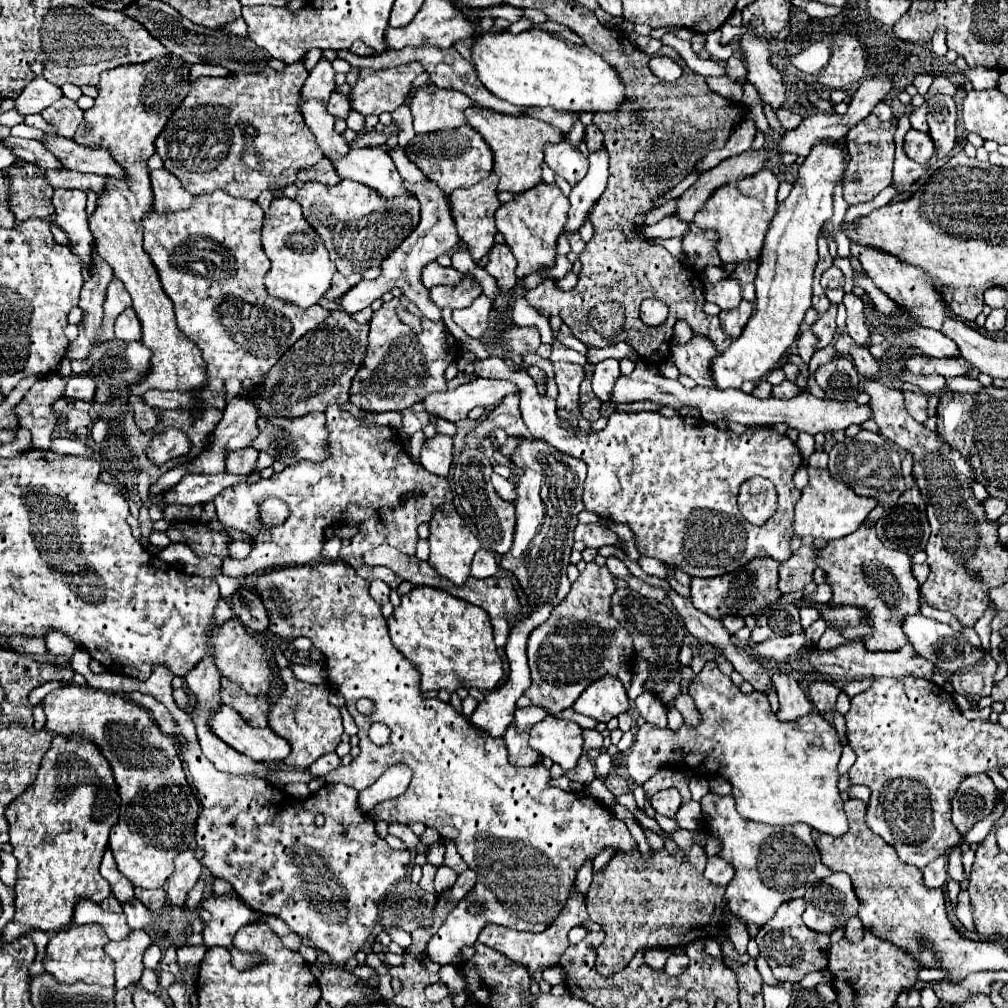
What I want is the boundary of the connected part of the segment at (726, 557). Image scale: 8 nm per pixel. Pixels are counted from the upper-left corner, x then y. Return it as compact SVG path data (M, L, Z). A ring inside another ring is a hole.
M490 355L486 359L474 359L474 373L478 377L508 379L522 389L520 411L532 437L542 439L560 453L582 459L588 465L582 493L584 509L596 513L602 519L628 525L634 535L636 549L642 557L656 557L664 565L682 569L690 577L718 577L746 565L758 555L770 555L780 563L792 555L788 541L794 535L794 505L800 499L800 491L792 485L792 475L802 465L802 455L786 435L778 435L770 427L760 427L756 431L736 435L732 431L720 431L718 427L714 427L714 423L708 423L704 419L680 415L668 419L656 411L612 413L608 417L608 425L602 431L584 435L582 431L576 431L576 425L574 431L566 431L558 425L556 403L538 393L532 377L526 371L514 371L504 363L504 359ZM754 475L770 479L778 491L778 509L764 525L748 523L740 515L740 509L736 505L740 485Z

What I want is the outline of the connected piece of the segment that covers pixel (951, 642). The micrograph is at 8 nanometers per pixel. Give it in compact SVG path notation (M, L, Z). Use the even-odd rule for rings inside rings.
M910 615L908 619L904 619L904 633L908 635L910 645L916 649L916 653L920 653L926 659L930 659L936 665L936 669L940 673L946 673L946 675L962 671L966 667L972 667L980 659L986 657L986 651L982 647L970 645L962 633L950 629L950 625L944 625L940 621L928 619L924 615Z

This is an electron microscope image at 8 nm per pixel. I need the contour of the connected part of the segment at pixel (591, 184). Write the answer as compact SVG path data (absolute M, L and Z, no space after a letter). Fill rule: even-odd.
M600 149L596 153L590 153L590 169L586 177L580 183L576 183L570 191L568 199L572 207L568 211L570 215L564 225L564 231L556 241L556 255L566 255L568 251L571 251L568 237L582 227L590 209L594 207L598 197L604 193L606 183L608 183L608 153Z

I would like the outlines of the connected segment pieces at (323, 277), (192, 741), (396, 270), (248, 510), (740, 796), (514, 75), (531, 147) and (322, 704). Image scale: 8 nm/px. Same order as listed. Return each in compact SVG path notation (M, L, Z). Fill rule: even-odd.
M274 197L270 211L264 215L262 247L272 263L270 271L264 275L264 285L272 297L308 309L330 289L330 279L336 273L336 267L328 259L328 251L320 235L316 235L302 217L302 207L294 199Z
M78 649L70 659L72 669L84 675L90 687L114 691L114 693L140 691L140 693L152 695L160 703L164 703L172 713L172 717L176 719L176 731L184 735L182 755L202 805L200 817L196 821L196 847L204 851L202 865L214 877L228 881L250 909L280 917L282 921L286 921L286 925L294 933L302 937L304 943L312 945L314 949L326 951L334 965L342 967L350 957L354 957L364 947L374 927L378 925L380 903L388 895L390 887L394 887L406 877L412 861L412 855L408 849L392 849L376 833L374 819L368 813L362 813L358 807L358 791L344 783L326 783L314 795L300 801L288 795L284 789L264 783L264 779L228 775L224 771L218 771L212 763L208 763L208 759L200 751L200 745L196 743L196 727L190 715L174 703L172 685L170 685L174 675L168 675L164 667L158 667L156 671L152 671L150 679L146 681L138 681L124 675L110 675L110 673L94 675L88 663L90 663L90 655L86 653L86 649ZM316 815L324 815L326 821L322 827L314 823Z
M428 181L428 183L408 183L408 189L414 191L414 195L420 201L420 223L416 225L416 229L392 251L392 255L388 255L388 259L384 259L382 263L382 273L378 279L374 281L360 281L358 285L354 285L344 297L338 299L338 303L344 307L344 311L348 313L356 313L362 311L364 307L368 307L374 299L382 297L384 293L392 291L392 289L400 289L404 297L408 297L412 303L416 303L416 307L420 309L420 313L430 319L430 321L440 321L442 319L442 311L430 303L428 299L428 289L422 285L422 269L426 263L434 261L438 255L448 253L460 239L456 233L456 225L452 221L450 215L450 207L448 207L448 197L442 195L440 189L436 189L436 183Z
M330 405L324 415L328 431L328 457L322 463L300 459L294 465L288 465L280 475L274 473L270 479L262 479L258 483L236 483L214 499L218 521L246 533L252 547L246 559L224 559L224 575L250 577L262 575L276 567L314 563L318 561L322 543L326 539L326 525L346 523L358 525L360 535L355 535L346 545L342 545L339 560L354 567L360 577L370 582L380 579L392 589L402 583L402 578L390 574L389 570L362 563L362 555L380 543L388 543L406 555L414 555L418 541L416 527L422 521L430 521L432 511L438 505L452 501L450 483L446 477L432 475L420 463L416 463L400 445L398 435L390 427L360 427L358 417L364 413L358 407ZM270 497L284 501L290 509L290 515L284 523L266 527L260 521L260 503Z
M708 661L706 667L694 677L690 685L690 695L696 703L696 709L702 715L702 723L698 727L680 727L678 731L652 727L644 723L636 731L636 739L626 755L628 775L634 783L646 783L660 767L674 765L674 767L690 767L694 773L700 775L704 769L710 775L722 775L732 783L732 795L736 799L736 811L750 821L770 823L770 825L794 825L806 823L812 829L842 837L848 833L848 821L844 813L844 801L838 791L838 771L836 765L840 761L842 745L836 735L836 729L818 713L796 721L778 721L770 709L768 697L764 693L750 693L744 695L730 677L722 675L714 661Z
M528 29L518 35L512 35L508 31L484 33L476 39L472 47L472 57L474 57L474 67L478 71L478 79L484 83L484 87L496 97L514 105L552 107L552 109L574 111L574 113L584 113L584 111L610 113L610 111L618 111L618 107L628 101L624 97L624 81L612 65L608 65L598 53L590 51L586 45L574 45L556 35L550 35L548 31Z
M470 107L468 117L466 117L468 125L472 129L476 129L482 139L490 145L492 153L494 153L494 175L498 177L498 191L512 191L512 193L522 193L530 187L534 187L536 183L542 181L540 175L540 163L544 159L544 143L558 143L564 133L540 119L534 117L512 117L512 115L504 115L504 113L496 113L492 109L484 109L484 107Z
M290 667L280 669L280 677L286 683L286 691L278 699L278 703L272 707L272 711L268 715L268 727L274 733L278 733L280 737L284 737L292 747L292 753L288 755L288 759L284 759L284 763L290 765L290 767L296 765L296 767L308 769L324 753L336 751L336 747L340 743L340 737L344 733L342 715L340 715L338 707L328 703L330 689L326 685L302 683L294 677ZM290 703L296 703L298 707L292 707Z

